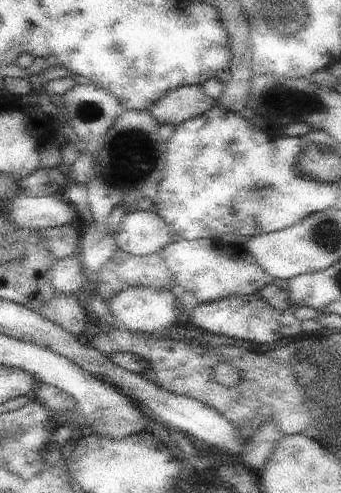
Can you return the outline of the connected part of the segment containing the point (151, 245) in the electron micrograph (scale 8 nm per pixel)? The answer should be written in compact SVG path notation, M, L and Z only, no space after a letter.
M131 211L115 231L118 247L133 255L161 252L174 233L155 211Z

